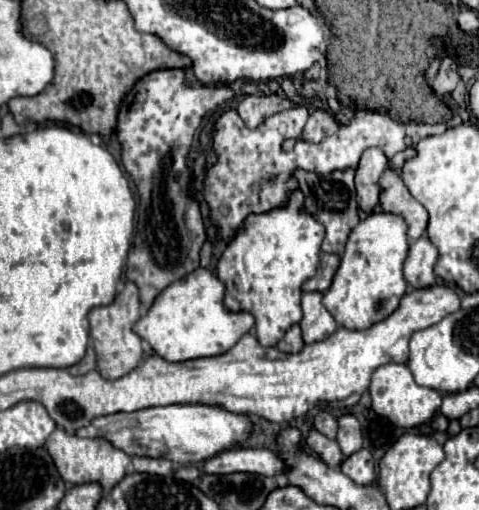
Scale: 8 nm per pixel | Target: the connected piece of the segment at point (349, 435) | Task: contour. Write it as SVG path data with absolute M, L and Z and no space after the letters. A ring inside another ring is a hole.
M347 414L339 418L339 432L337 432L337 444L345 456L355 454L363 446L361 438L361 426L355 416Z

